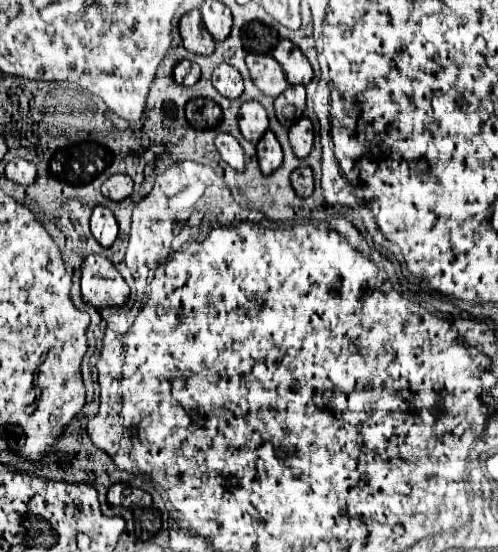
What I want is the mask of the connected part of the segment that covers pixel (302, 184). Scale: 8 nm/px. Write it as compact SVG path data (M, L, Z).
M299 167L291 173L291 185L299 197L309 197L313 193L313 171L309 167Z

